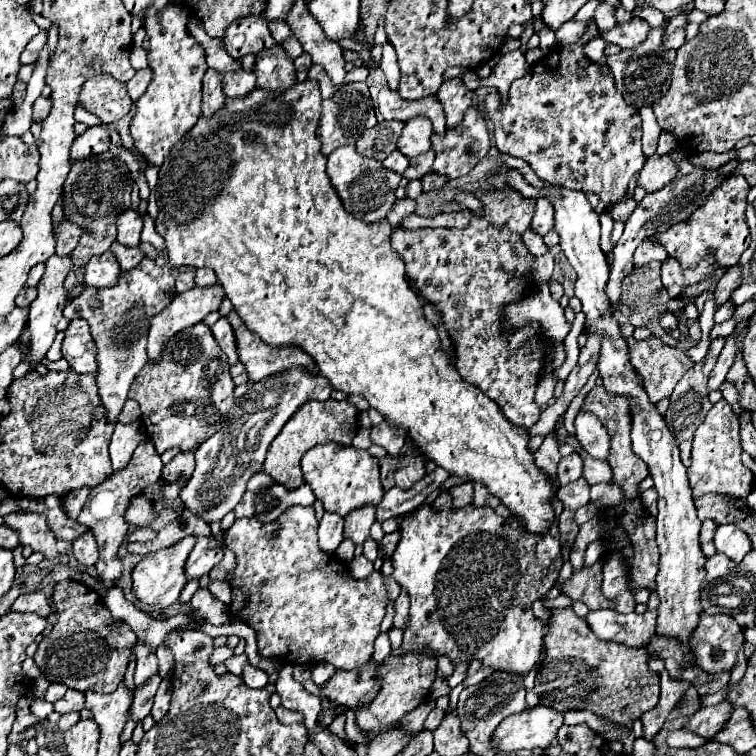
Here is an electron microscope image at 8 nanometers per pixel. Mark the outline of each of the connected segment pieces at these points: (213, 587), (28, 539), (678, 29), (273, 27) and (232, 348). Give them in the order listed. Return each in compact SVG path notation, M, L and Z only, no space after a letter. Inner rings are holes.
M219 580L210 581L209 591L214 595L214 597L223 603L230 603L232 590L227 582Z
M24 513L24 515L8 515L4 521L20 533L22 545L30 545L34 551L44 553L48 561L58 561L56 555L56 541L54 533L48 527L48 519L38 513Z
M680 13L672 17L664 33L664 47L680 49L680 45L686 41L686 25L688 25L688 13Z
M276 21L276 23L268 23L268 27L270 27L270 33L272 33L272 37L274 37L274 41L276 43L284 43L286 41L286 37L290 37L290 27L286 25L286 21Z
M222 317L222 319L220 319L216 325L212 325L210 329L212 329L212 335L214 335L218 347L226 353L228 365L234 365L234 363L238 361L238 355L236 355L236 341L234 341L234 331L232 331L232 327L228 325L226 317Z

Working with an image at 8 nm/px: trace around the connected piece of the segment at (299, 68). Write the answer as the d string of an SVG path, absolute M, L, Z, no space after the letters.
M300 55L298 59L294 59L294 65L296 65L296 73L298 73L298 83L306 81L308 71L312 67L312 59L308 59L308 55Z

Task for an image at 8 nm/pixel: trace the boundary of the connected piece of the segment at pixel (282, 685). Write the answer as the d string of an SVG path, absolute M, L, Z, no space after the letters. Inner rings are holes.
M284 665L276 683L276 693L282 697L282 707L298 711L304 717L304 725L314 729L318 725L318 713L322 703L316 695L310 695L298 681L292 679L292 665Z

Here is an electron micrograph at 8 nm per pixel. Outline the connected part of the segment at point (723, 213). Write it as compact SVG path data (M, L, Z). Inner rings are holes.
M742 175L730 177L728 183L718 187L704 207L696 209L696 213L686 221L670 227L664 233L654 235L668 251L670 257L676 257L684 267L696 265L706 253L716 255L716 263L720 267L732 267L738 263L740 255L748 249L750 245L750 229L746 223L746 205L748 205L748 191L750 185Z

